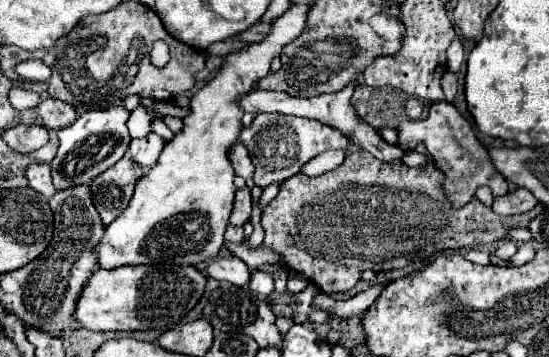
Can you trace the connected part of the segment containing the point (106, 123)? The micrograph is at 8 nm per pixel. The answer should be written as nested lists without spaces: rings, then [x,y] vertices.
[[[113,106],[107,110],[93,110],[81,114],[71,126],[61,128],[57,132],[59,136],[59,148],[55,158],[51,160],[51,174],[53,174],[53,186],[57,190],[65,190],[71,186],[79,184],[89,184],[95,176],[111,168],[117,160],[123,158],[123,154],[129,148],[129,132],[127,132],[127,122],[129,110],[121,106]]]

